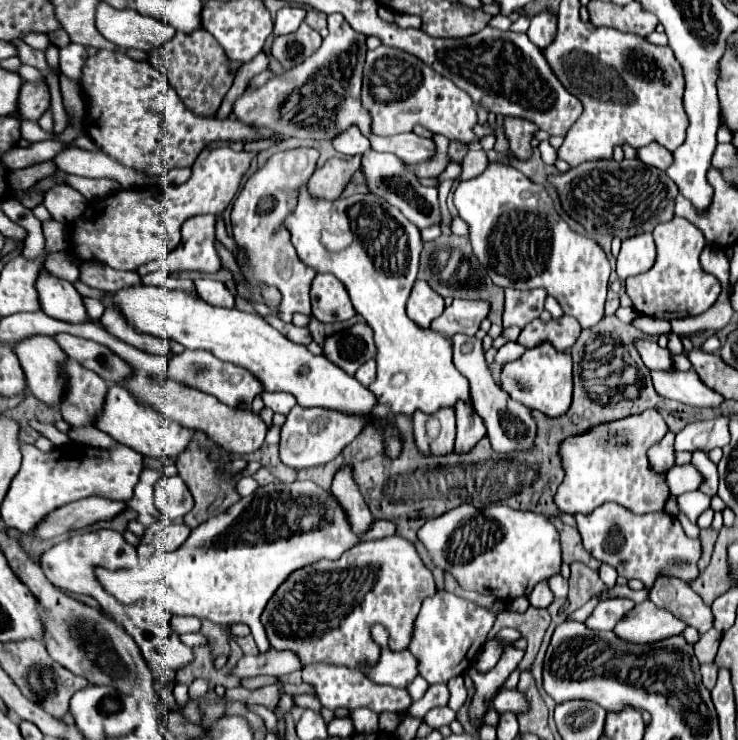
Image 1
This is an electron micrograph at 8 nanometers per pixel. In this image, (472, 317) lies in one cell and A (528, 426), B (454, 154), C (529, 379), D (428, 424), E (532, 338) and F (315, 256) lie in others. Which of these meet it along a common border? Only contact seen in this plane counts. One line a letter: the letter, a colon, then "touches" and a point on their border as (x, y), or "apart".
A: touches (461, 334)
B: apart
C: apart
D: apart
E: apart
F: touches (440, 333)

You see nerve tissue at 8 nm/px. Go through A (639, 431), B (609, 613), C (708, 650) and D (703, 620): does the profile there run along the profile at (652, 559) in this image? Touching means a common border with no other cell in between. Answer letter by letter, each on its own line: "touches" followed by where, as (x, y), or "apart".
A: touches (619, 504)
B: apart
C: apart
D: touches (667, 575)

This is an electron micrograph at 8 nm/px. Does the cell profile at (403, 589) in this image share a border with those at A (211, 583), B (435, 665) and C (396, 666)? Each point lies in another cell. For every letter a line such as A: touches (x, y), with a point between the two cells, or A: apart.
A: touches (308, 565)
B: touches (416, 617)
C: touches (370, 662)

